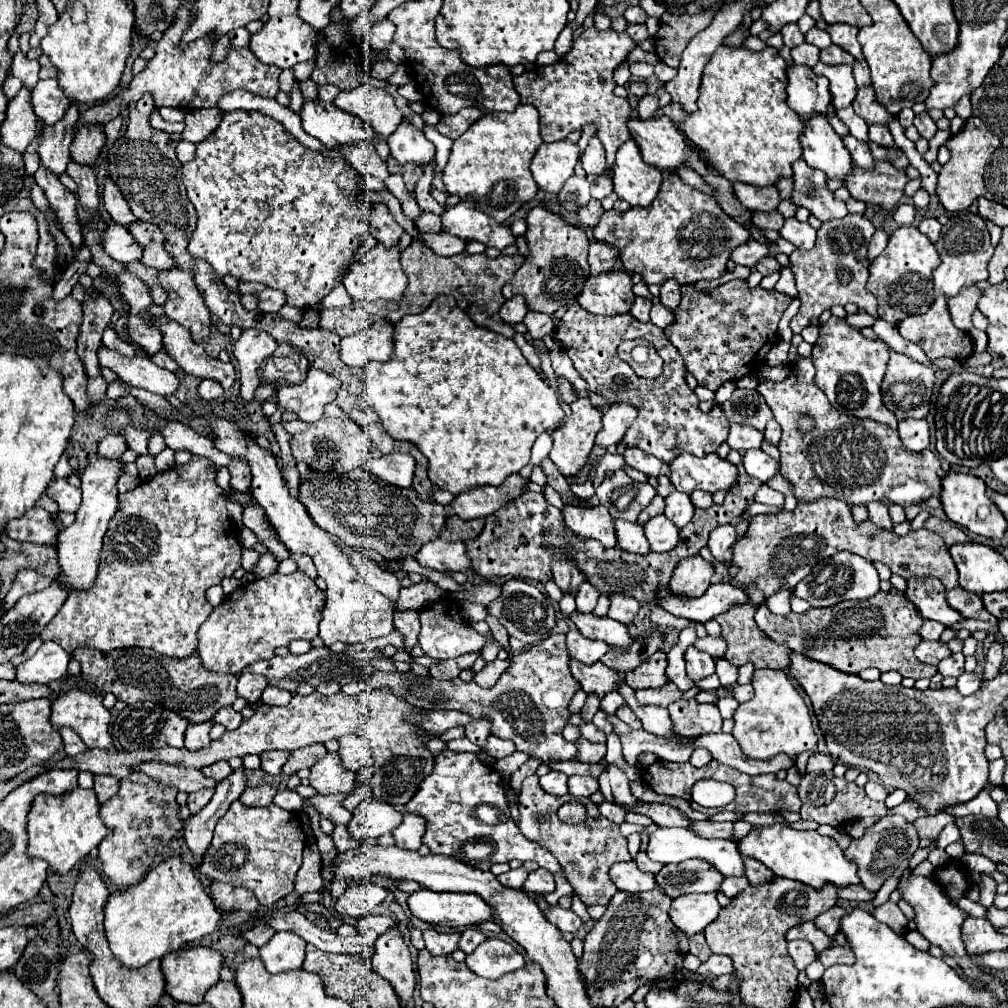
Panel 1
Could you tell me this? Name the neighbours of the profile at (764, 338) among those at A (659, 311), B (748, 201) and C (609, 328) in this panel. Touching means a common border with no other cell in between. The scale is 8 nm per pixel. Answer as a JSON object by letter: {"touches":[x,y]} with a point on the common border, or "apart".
{"A":{"touches":[671,323]},"B":"apart","C":{"touches":[676,349]}}

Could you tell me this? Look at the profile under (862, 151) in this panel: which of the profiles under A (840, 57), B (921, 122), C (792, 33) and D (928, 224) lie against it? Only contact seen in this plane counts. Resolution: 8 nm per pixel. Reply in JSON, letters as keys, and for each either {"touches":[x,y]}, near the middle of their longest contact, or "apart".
{"A":"apart","B":"apart","C":"apart","D":"apart"}

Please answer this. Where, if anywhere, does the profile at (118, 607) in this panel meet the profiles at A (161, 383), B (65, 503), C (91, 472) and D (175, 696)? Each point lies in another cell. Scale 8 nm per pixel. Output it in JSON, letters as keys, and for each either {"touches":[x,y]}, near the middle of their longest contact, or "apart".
{"A":"apart","B":"apart","C":{"touches":[101,548]},"D":{"touches":[131,647]}}

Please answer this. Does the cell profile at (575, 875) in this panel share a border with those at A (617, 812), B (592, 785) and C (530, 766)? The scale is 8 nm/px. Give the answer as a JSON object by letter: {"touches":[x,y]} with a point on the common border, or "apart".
{"A":{"touches":[606,817]},"B":{"touches":[577,796]},"C":{"touches":[522,780]}}

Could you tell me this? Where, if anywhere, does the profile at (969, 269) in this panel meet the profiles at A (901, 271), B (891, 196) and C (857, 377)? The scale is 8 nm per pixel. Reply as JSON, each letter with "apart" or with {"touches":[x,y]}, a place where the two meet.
{"A":{"touches":[935,267]},"B":"apart","C":"apart"}

